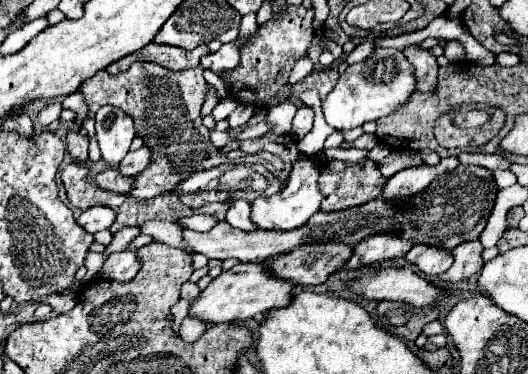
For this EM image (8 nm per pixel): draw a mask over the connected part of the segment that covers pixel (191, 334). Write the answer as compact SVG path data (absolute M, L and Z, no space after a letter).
M186 317L182 323L180 323L180 337L184 339L184 341L188 341L188 343L192 343L192 341L196 341L196 339L200 339L200 335L204 333L208 329L208 323L206 321L202 321L202 319L198 319L198 317Z

